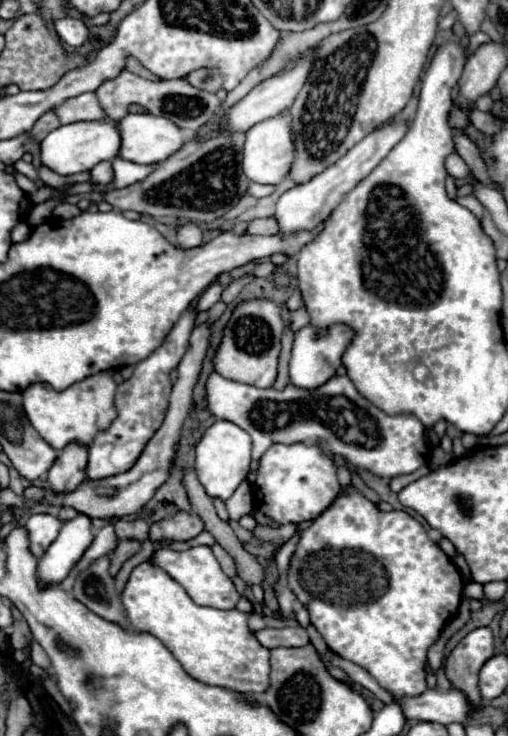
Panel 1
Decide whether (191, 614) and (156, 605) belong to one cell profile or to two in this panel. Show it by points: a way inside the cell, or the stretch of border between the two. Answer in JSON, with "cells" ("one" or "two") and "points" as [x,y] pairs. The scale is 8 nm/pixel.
{"cells":"one","points":[[170,604]]}

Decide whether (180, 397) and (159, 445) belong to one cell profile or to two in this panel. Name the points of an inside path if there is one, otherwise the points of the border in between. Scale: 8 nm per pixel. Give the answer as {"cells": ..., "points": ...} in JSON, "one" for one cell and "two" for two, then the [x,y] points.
{"cells":"one","points":[[173,424]]}

